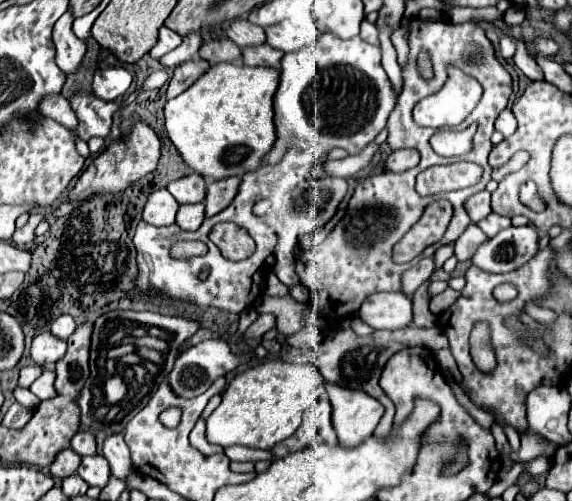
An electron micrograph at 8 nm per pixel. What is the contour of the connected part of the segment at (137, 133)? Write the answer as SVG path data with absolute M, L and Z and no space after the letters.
M138 121L128 137L124 137L120 143L110 143L108 149L98 159L94 159L94 163L80 175L74 189L70 193L66 193L66 197L70 201L78 201L78 199L86 199L90 195L124 191L134 181L152 173L158 165L158 159L160 159L160 139L158 139L158 135L144 121Z

